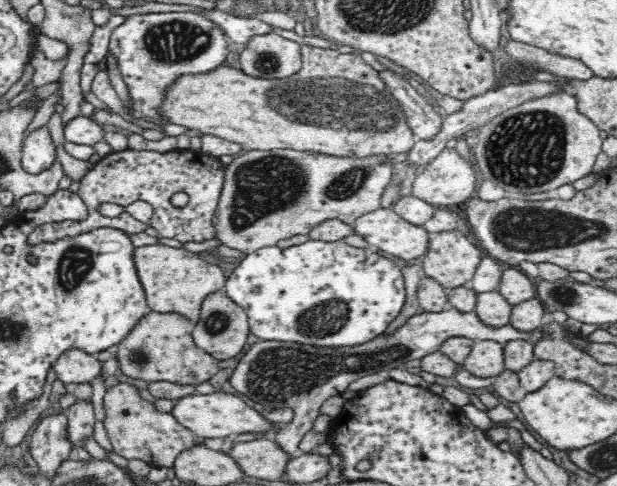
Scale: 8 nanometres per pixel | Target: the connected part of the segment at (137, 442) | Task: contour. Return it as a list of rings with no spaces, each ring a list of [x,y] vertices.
[[[119,381],[105,390],[105,413],[102,423],[115,452],[127,460],[137,459],[151,467],[172,467],[184,450],[192,448],[197,437],[189,428],[182,426],[171,412],[162,412],[152,403],[140,397],[140,389],[132,383]]]

